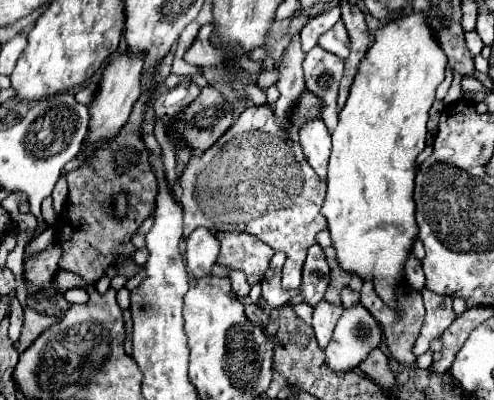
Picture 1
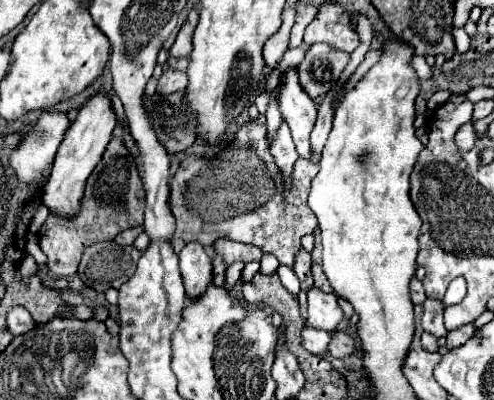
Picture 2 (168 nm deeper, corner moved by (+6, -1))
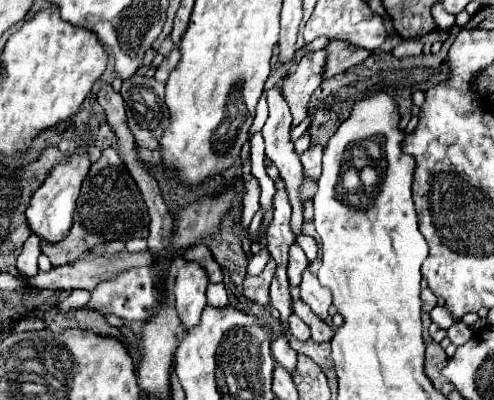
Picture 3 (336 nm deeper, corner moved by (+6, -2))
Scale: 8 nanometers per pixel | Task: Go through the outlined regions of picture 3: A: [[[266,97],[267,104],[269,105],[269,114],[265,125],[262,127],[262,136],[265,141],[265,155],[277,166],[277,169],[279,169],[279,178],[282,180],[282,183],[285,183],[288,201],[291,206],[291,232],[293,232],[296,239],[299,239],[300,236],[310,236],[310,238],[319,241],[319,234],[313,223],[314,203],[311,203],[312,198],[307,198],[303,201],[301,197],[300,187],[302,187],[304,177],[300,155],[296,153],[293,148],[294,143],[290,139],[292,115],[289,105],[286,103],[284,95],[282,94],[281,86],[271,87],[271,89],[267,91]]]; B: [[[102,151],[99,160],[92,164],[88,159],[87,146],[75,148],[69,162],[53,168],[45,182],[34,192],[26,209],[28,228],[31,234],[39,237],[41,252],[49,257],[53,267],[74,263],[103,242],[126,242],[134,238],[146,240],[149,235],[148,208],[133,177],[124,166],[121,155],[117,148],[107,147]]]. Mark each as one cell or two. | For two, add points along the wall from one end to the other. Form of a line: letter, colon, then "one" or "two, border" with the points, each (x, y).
A: two, border (303, 201), (301, 229), (304, 235)
B: two, border (91, 163), (78, 192), (72, 214), (72, 223), (68, 233), (56, 242), (40, 240)

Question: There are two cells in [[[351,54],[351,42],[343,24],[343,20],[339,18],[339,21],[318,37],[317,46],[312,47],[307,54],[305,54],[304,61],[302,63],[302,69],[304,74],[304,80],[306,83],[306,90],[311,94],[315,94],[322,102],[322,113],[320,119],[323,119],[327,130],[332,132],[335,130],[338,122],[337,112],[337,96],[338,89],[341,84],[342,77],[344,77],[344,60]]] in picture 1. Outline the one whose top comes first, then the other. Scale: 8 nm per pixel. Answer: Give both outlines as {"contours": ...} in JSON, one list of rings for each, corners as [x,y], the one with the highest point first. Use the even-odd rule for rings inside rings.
{"contours":[[[[339,18],[339,21],[318,37],[317,46],[327,50],[327,52],[334,53],[337,57],[347,60],[347,57],[351,54],[351,42],[343,24],[343,20]]],[[[315,46],[305,54],[302,69],[306,90],[322,102],[320,119],[323,119],[327,130],[332,132],[338,122],[337,96],[344,77],[344,59]]]]}

